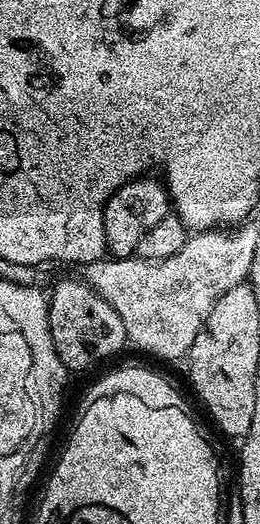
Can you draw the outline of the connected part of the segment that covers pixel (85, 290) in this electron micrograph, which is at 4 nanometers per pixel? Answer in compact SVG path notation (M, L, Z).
M82 278L63 279L57 283L50 288L47 301L50 346L64 368L68 372L83 371L86 367L117 354L128 340L125 325L109 302L103 300Z

